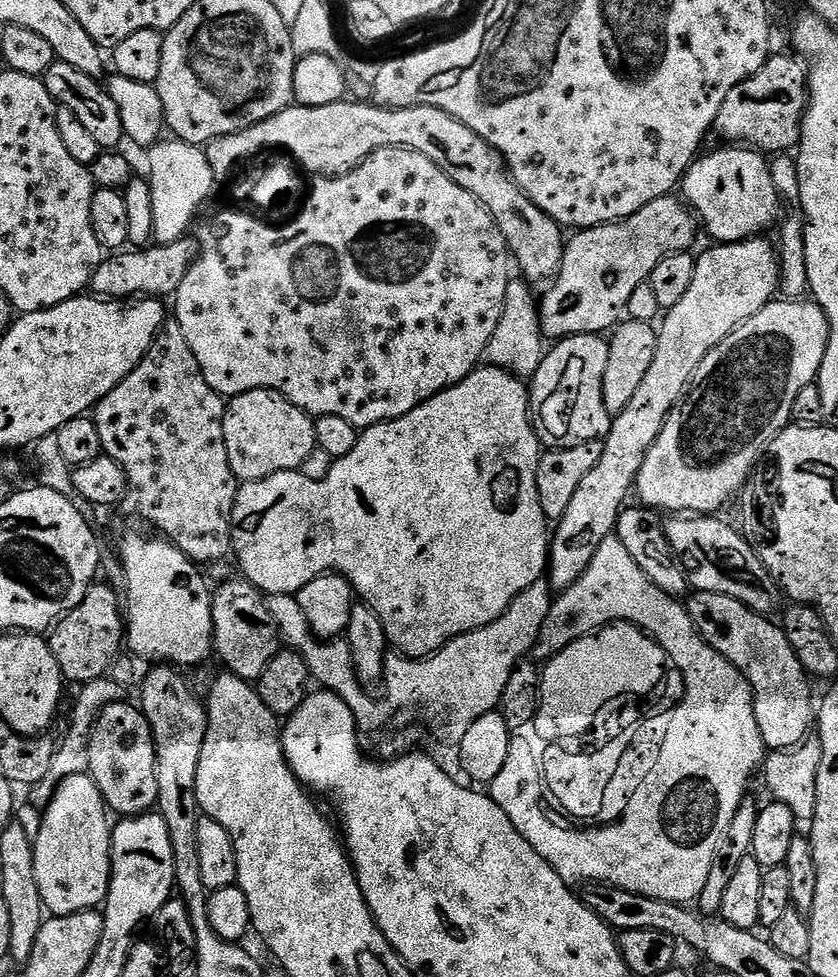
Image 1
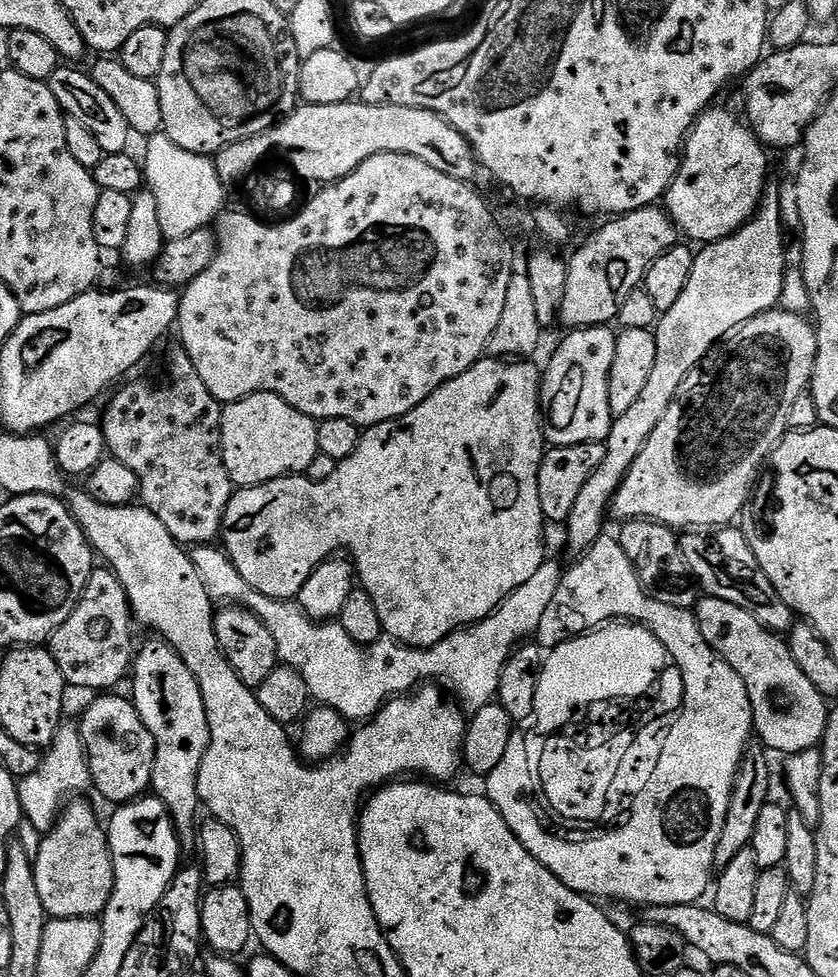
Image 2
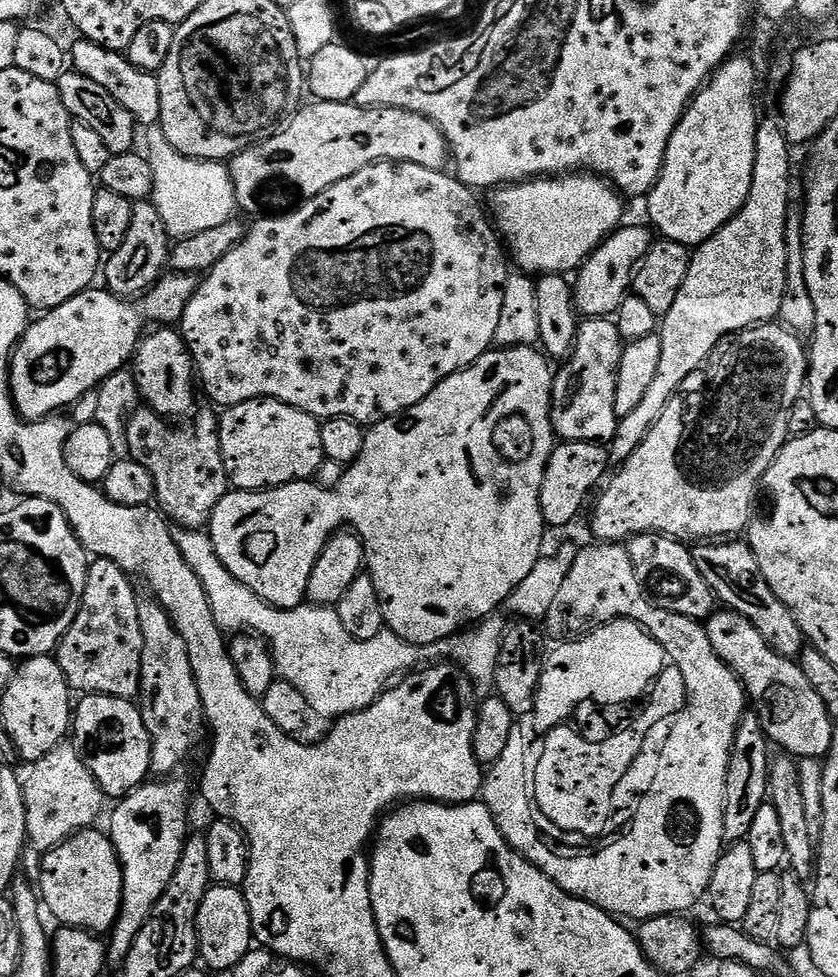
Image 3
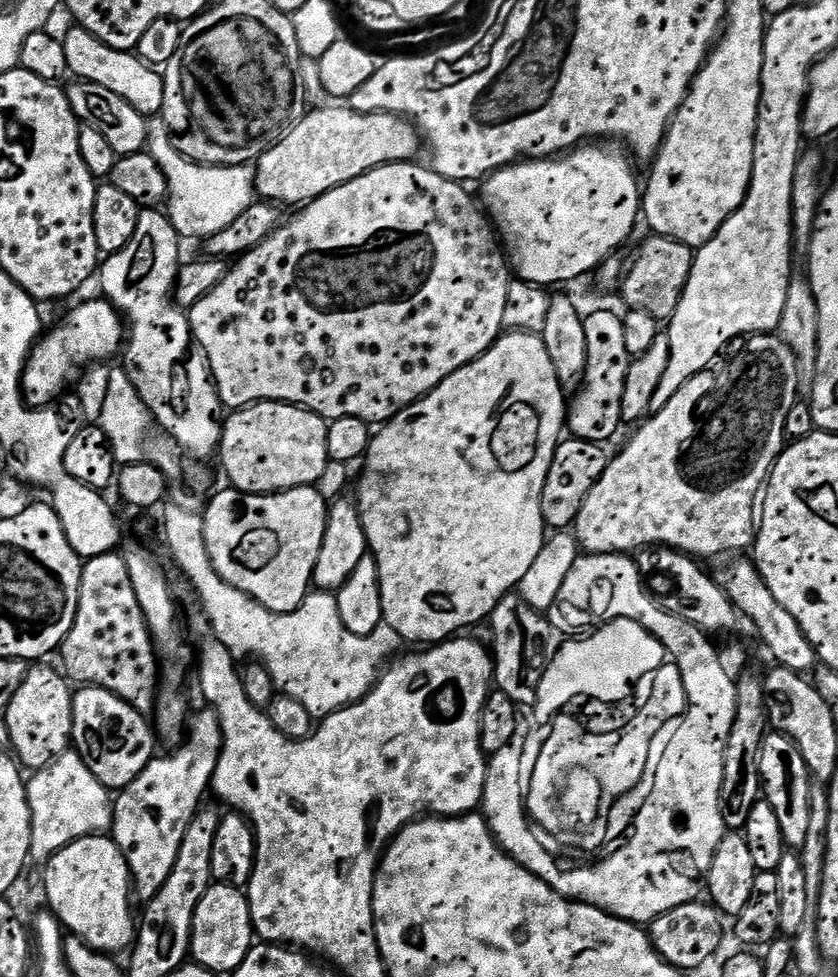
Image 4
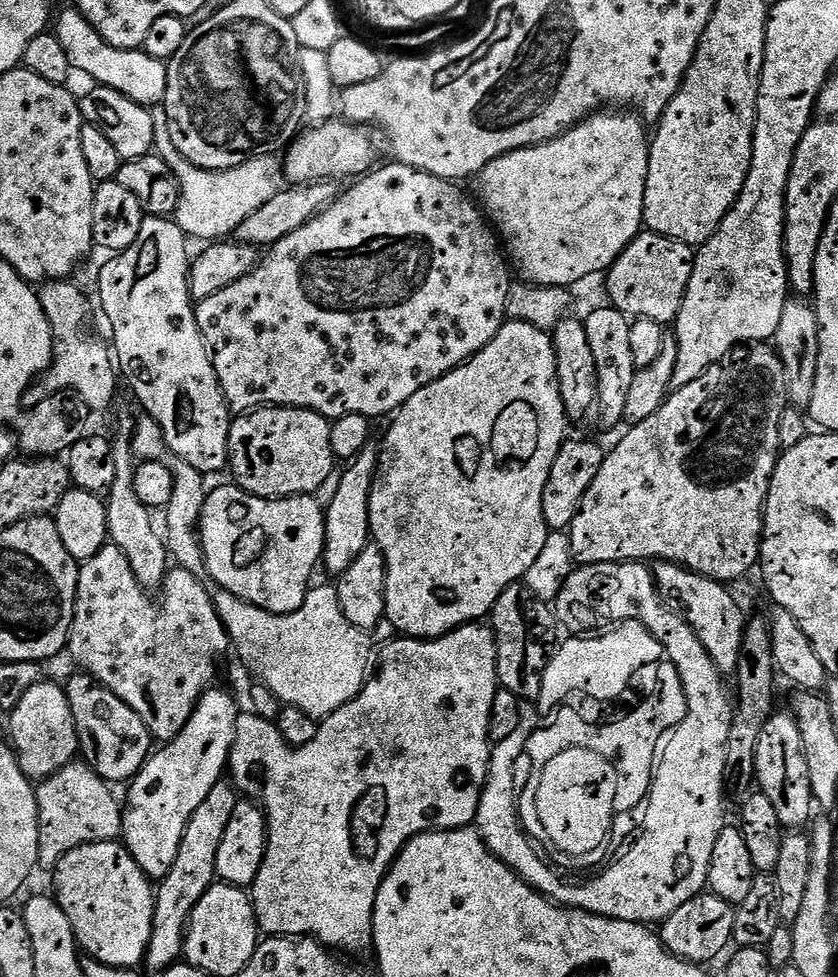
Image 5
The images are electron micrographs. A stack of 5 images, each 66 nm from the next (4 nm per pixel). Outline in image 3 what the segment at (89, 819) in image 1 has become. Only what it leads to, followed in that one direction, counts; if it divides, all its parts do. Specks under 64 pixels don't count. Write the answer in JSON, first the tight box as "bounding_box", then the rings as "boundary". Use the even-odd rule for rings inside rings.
{"bounding_box":[38,831,122,934],"boundary":[[[94,831],[75,832],[52,851],[43,853],[44,869],[40,872],[40,884],[38,880],[38,895],[47,915],[60,920],[56,922],[61,925],[104,934],[115,926],[120,913],[122,870],[111,835]]]}

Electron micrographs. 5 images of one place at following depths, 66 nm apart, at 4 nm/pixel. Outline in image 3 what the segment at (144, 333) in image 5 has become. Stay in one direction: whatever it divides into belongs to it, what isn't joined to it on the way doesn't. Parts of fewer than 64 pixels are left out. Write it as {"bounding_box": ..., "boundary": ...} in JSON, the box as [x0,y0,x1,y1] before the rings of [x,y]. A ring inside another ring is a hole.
{"bounding_box":[102,202,194,418],"boundary":[[[151,202],[133,203],[132,209],[134,219],[130,221],[126,242],[122,242],[122,246],[118,246],[118,250],[107,257],[102,268],[103,278],[108,279],[107,291],[125,298],[136,298],[147,292],[165,275],[170,264],[170,237],[162,222],[162,214],[158,214],[155,204]],[[168,326],[156,331],[160,332],[149,331],[141,339],[139,348],[136,349],[134,357],[136,387],[139,388],[140,395],[146,401],[147,407],[153,408],[160,416],[165,418],[187,417],[193,411],[194,365],[192,356],[186,351],[184,338],[179,331]]]}

